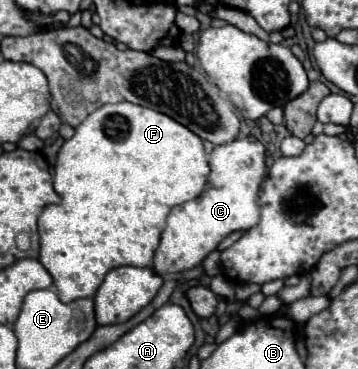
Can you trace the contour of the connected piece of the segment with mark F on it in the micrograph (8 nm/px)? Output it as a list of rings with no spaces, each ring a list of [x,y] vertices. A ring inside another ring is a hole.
[[[116,102],[116,104],[104,104],[100,108],[96,108],[78,128],[76,134],[66,140],[58,152],[58,160],[56,160],[56,172],[54,172],[54,190],[58,192],[58,196],[62,198],[60,204],[52,204],[46,206],[42,210],[42,214],[38,216],[38,232],[40,232],[40,262],[42,266],[50,272],[50,276],[54,278],[54,286],[58,290],[58,296],[62,302],[72,302],[76,298],[88,298],[94,296],[96,290],[100,288],[106,272],[110,272],[112,268],[118,266],[150,266],[154,252],[158,248],[160,242],[160,234],[164,230],[166,224],[166,216],[170,214],[170,210],[178,204],[184,204],[188,200],[194,200],[200,196],[200,192],[204,190],[206,178],[210,174],[210,166],[206,160],[206,152],[202,146],[202,140],[190,132],[186,126],[178,124],[176,120],[172,120],[166,114],[160,114],[156,110],[132,104],[132,102]]]

